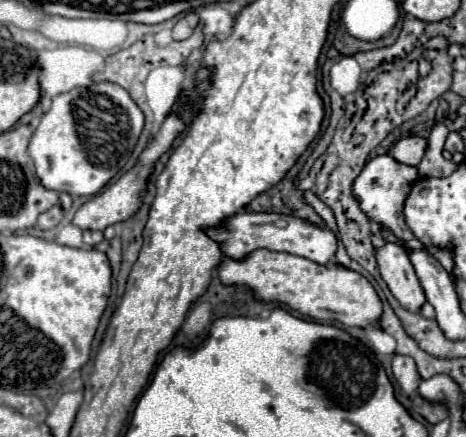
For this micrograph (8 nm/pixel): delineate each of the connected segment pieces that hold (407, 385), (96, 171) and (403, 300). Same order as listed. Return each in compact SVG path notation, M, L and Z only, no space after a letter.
M394 355L392 359L392 373L402 389L402 395L410 395L418 389L420 385L420 375L416 369L416 363L412 357L404 357L404 355Z
M94 83L92 87L68 91L64 95L56 95L56 99L52 99L50 111L44 113L38 129L34 131L34 135L30 139L28 153L34 159L36 175L40 177L40 181L46 189L66 191L72 197L74 195L92 197L98 191L102 191L104 185L124 169L124 165L128 163L128 159L136 147L142 127L144 127L144 115L138 109L138 105L130 99L128 91L124 91L116 83Z
M386 241L380 249L376 249L376 261L382 279L386 281L398 303L404 309L416 313L426 297L406 251L400 245Z

